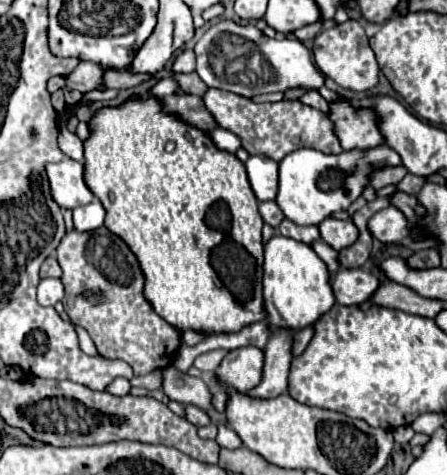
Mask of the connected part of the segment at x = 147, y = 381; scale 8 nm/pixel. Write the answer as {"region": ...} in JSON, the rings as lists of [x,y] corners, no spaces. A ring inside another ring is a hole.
{"region":[[[154,370],[154,372],[146,374],[146,376],[138,376],[138,378],[134,376],[134,378],[130,380],[130,384],[132,384],[134,388],[144,388],[144,390],[148,390],[148,392],[158,390],[158,388],[160,388],[160,372]]]}

